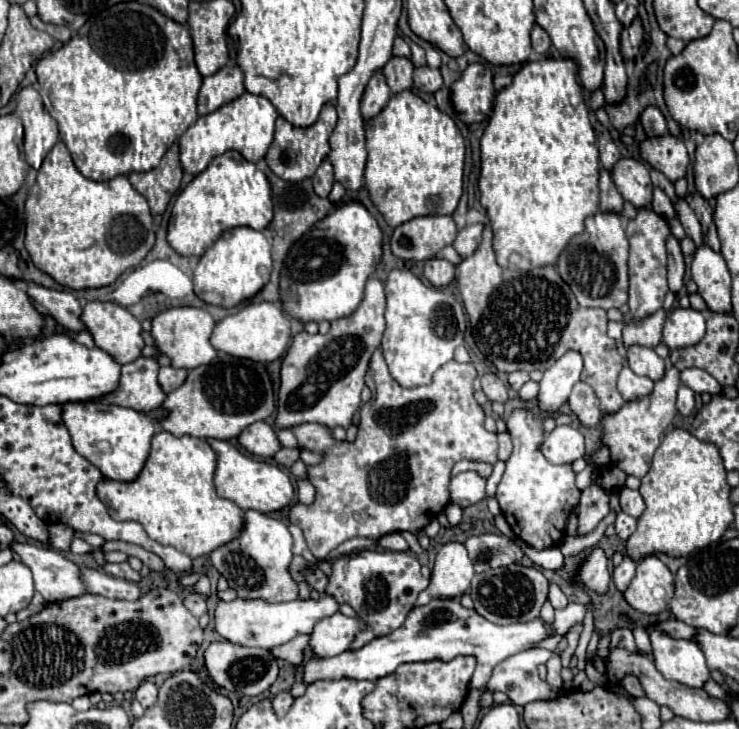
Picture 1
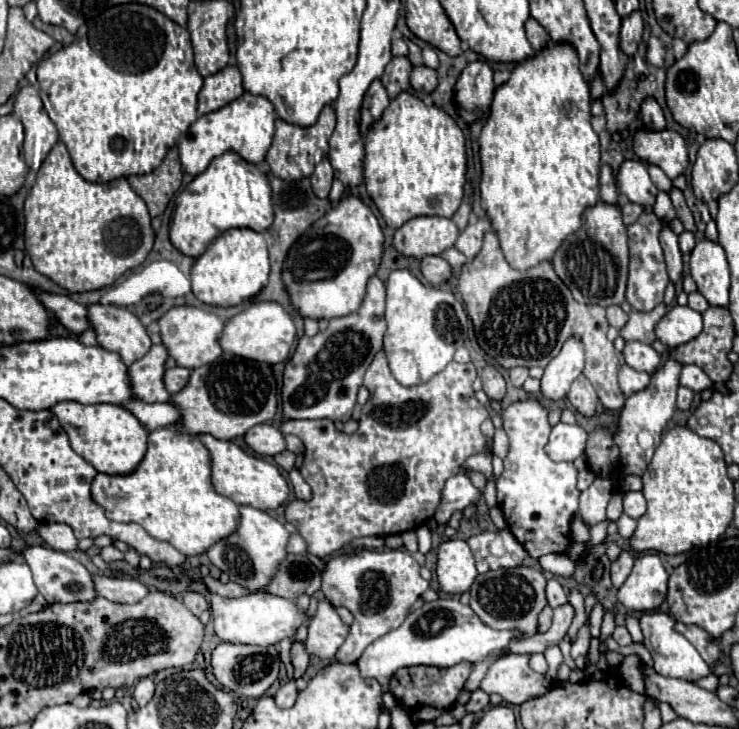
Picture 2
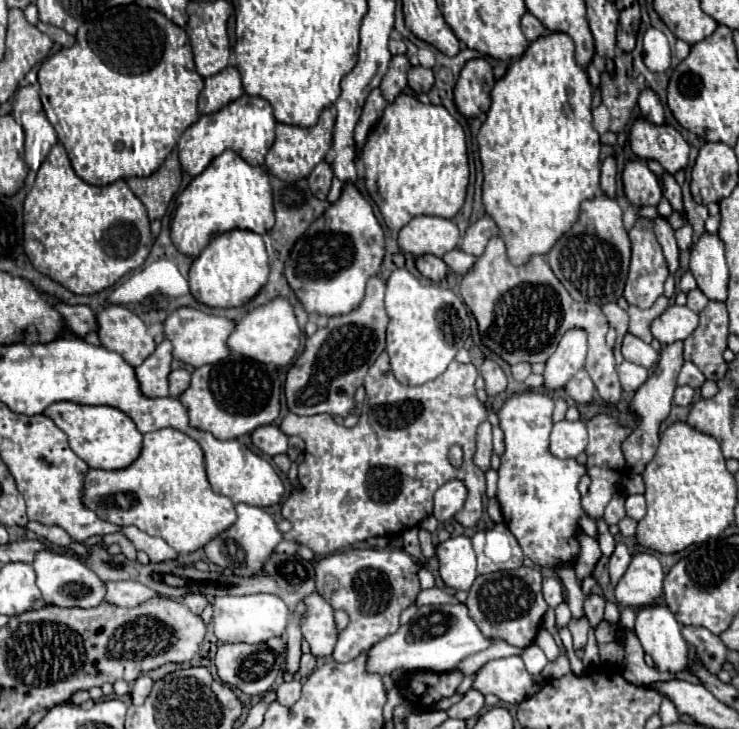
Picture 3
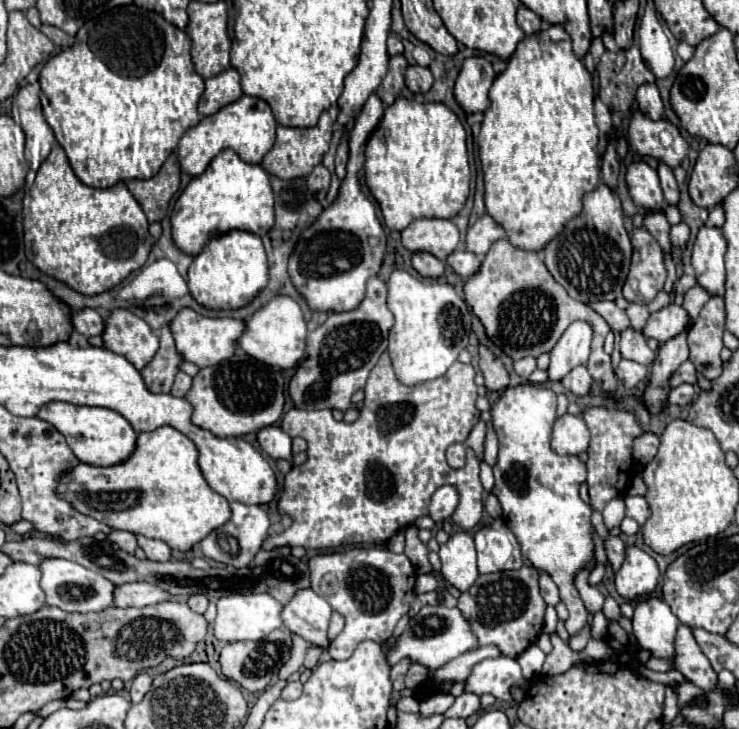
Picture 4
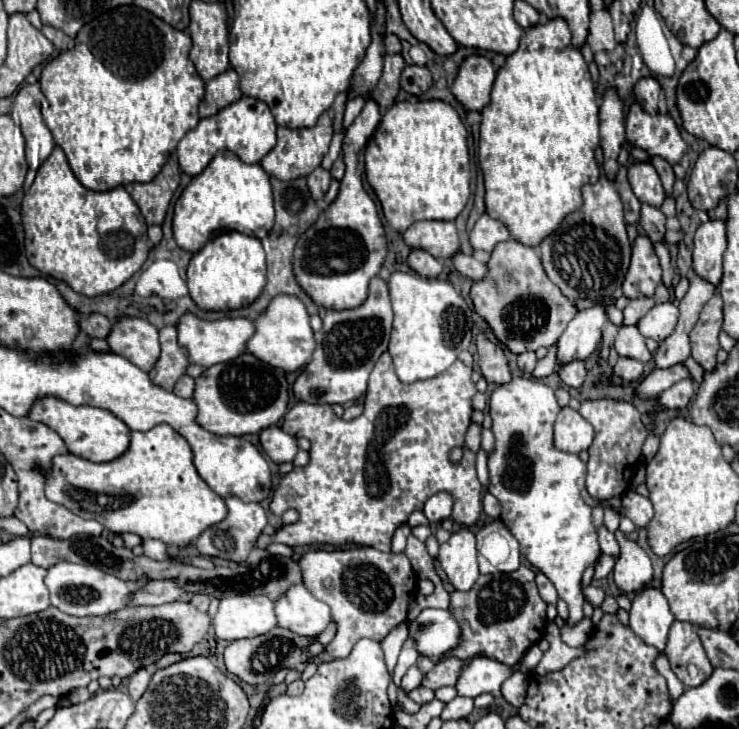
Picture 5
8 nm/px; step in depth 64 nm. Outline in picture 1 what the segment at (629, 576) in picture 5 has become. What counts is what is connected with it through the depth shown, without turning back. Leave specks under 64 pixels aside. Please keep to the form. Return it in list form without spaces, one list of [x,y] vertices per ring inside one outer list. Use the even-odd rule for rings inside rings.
[[[646,556],[636,566],[636,576],[624,598],[632,608],[644,614],[660,614],[674,596],[674,574],[656,556]]]

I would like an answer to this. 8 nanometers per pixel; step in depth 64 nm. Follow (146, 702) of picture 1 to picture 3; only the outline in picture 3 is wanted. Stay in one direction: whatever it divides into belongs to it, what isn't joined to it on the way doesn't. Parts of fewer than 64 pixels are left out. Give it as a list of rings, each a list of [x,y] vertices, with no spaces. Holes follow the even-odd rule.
[[[140,676],[140,678],[132,684],[132,694],[130,694],[130,696],[132,696],[132,702],[134,702],[134,704],[142,704],[142,702],[148,698],[152,686],[154,686],[152,678]]]

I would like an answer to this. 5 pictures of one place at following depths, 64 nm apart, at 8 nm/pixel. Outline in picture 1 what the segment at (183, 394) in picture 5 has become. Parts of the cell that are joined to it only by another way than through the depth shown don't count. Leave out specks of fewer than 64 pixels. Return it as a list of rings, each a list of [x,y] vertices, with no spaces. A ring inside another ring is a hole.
[[[164,366],[158,372],[158,384],[168,394],[168,392],[180,388],[184,384],[186,376],[188,376],[188,370],[178,370],[178,368],[172,368],[172,366]]]

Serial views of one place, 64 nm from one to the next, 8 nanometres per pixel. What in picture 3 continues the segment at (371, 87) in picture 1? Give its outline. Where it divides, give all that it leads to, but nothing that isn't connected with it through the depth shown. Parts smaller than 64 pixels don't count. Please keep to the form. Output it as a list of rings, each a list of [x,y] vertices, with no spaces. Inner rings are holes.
[[[374,88],[368,98],[366,98],[366,104],[362,108],[362,116],[360,116],[360,122],[356,126],[356,132],[354,132],[354,138],[356,138],[356,146],[358,150],[362,150],[366,138],[368,138],[368,132],[372,130],[372,126],[376,124],[376,120],[382,118],[382,112],[386,108],[386,100],[382,98],[382,92],[380,88]]]

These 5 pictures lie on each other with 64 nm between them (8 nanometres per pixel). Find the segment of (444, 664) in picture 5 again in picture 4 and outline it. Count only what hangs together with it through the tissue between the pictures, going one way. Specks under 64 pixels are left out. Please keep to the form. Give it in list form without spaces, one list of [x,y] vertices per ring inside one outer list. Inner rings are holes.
[[[482,646],[482,648],[474,650],[474,652],[466,652],[466,654],[458,656],[456,660],[452,660],[446,666],[438,668],[436,672],[430,672],[428,674],[430,676],[428,682],[444,682],[444,680],[458,680],[458,682],[462,682],[462,680],[466,680],[470,676],[470,670],[478,662],[482,662],[486,658],[498,658],[498,656],[502,656],[498,646]]]

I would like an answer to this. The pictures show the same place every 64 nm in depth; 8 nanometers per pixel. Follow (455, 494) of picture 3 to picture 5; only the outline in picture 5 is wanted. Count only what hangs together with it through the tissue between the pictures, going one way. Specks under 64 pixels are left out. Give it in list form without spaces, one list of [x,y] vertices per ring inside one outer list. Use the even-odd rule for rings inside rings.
[[[438,492],[434,496],[430,496],[424,504],[424,514],[426,518],[432,522],[432,524],[438,524],[446,518],[450,518],[452,514],[452,506],[454,506],[454,500],[452,500],[452,494],[450,492]]]

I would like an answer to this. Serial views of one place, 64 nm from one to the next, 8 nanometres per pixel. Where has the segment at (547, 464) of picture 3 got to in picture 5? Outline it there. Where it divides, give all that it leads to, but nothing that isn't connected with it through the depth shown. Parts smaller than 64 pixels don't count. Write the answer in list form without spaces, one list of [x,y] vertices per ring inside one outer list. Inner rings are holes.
[[[514,378],[510,384],[498,386],[490,398],[490,416],[492,416],[492,432],[496,436],[496,450],[488,456],[490,470],[490,486],[488,492],[494,494],[502,506],[500,520],[520,542],[520,552],[528,558],[528,562],[546,574],[558,590],[558,596],[568,604],[570,616],[566,626],[576,626],[582,618],[582,588],[580,580],[584,570],[598,558],[598,534],[592,524],[592,508],[582,500],[580,492],[586,482],[586,464],[568,452],[560,452],[552,442],[552,426],[560,406],[556,402],[554,390],[542,382],[532,382],[528,378]]]

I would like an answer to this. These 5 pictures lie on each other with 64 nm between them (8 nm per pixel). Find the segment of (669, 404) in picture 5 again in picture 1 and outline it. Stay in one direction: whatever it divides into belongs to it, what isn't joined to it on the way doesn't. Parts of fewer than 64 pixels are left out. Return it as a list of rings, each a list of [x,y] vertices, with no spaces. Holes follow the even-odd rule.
[[[688,386],[678,388],[678,398],[676,398],[676,408],[682,416],[692,416],[694,412],[694,392]]]

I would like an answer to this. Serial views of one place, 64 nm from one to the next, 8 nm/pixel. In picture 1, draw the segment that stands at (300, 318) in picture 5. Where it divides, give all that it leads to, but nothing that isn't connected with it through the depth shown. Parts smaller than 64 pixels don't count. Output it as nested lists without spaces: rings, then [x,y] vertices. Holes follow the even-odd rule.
[[[258,302],[244,306],[238,314],[226,316],[214,326],[214,334],[210,336],[210,344],[236,358],[248,358],[254,362],[274,362],[284,356],[290,344],[290,322],[284,310],[272,302]]]

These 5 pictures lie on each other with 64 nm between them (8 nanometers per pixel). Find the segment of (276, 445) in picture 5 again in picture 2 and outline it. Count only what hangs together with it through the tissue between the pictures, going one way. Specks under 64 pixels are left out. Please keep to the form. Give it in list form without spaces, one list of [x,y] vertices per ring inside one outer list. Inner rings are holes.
[[[258,424],[252,426],[246,434],[244,434],[244,442],[260,456],[274,456],[282,450],[286,450],[284,444],[284,436],[278,428],[274,428],[272,424]]]

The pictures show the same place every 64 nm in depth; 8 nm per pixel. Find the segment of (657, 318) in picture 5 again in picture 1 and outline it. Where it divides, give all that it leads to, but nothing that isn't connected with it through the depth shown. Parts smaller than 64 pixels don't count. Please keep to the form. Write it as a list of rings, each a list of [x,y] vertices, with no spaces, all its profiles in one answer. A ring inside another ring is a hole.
[[[676,308],[664,322],[662,342],[670,350],[698,344],[706,334],[706,316],[692,308]]]

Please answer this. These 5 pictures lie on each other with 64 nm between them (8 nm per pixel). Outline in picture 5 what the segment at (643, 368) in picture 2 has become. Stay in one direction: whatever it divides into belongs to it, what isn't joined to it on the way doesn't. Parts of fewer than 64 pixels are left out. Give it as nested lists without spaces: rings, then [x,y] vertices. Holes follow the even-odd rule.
[[[622,326],[616,336],[614,348],[620,356],[634,358],[640,362],[648,362],[652,358],[652,352],[646,348],[646,338],[636,326]]]

